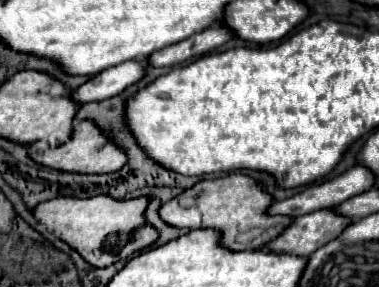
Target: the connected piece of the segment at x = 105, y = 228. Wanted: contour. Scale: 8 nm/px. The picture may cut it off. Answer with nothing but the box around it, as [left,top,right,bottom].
[32,196,156,268]

